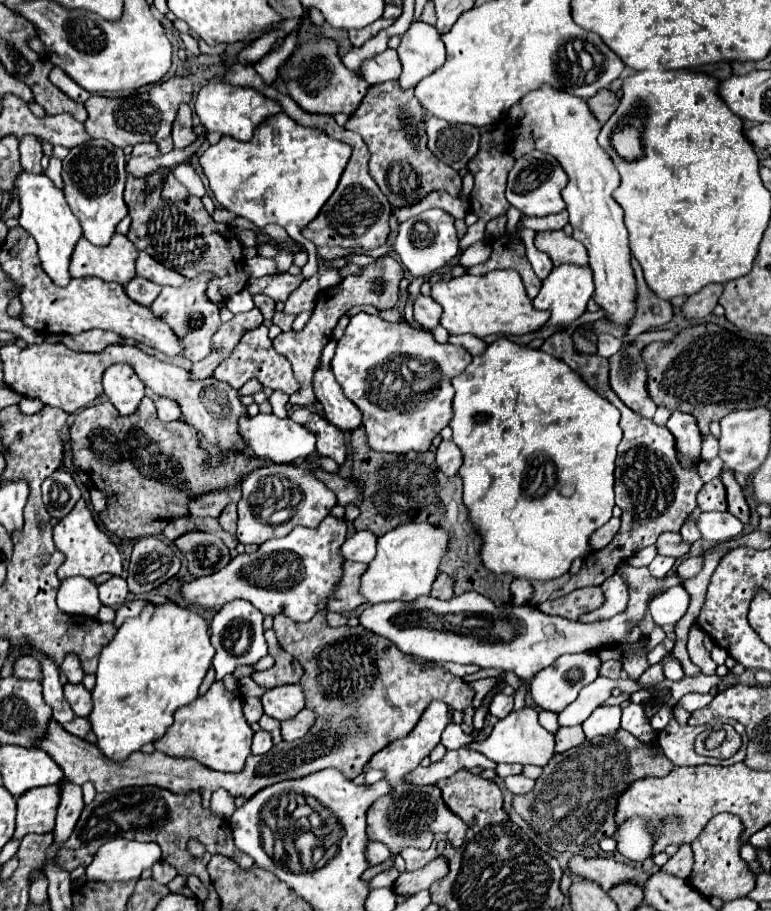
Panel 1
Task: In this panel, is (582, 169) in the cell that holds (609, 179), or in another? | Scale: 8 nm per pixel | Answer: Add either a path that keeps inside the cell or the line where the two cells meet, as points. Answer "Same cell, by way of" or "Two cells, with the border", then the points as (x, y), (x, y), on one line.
Same cell, by way of (604, 171)

